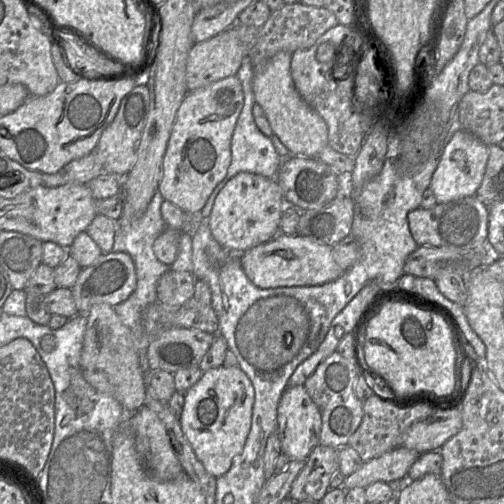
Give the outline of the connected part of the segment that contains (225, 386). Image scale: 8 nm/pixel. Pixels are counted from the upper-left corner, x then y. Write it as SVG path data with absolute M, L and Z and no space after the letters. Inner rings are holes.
M220 366L204 372L199 381L184 394L184 406L179 418L182 431L196 457L206 471L218 478L230 469L233 460L243 451L251 429L255 391L252 382L239 366Z

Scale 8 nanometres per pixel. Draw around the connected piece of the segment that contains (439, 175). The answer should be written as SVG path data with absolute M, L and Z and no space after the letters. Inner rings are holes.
M466 130L456 131L445 146L431 177L429 187L437 203L446 203L476 195L485 173L488 157L488 145Z

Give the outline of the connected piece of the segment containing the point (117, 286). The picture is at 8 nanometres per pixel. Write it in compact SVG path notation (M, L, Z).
M125 252L103 253L92 265L82 268L75 285L71 288L78 314L87 314L98 303L115 306L124 302L134 292L137 285L135 264Z

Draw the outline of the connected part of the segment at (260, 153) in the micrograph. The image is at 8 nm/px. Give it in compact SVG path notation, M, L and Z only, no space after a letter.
M246 56L236 74L242 84L244 94L244 105L238 117L231 140L231 164L228 168L224 180L230 180L240 172L250 172L267 178L275 178L281 169L281 156L279 156L270 140L257 127L252 114L252 108L255 104L255 97L252 90L252 81L254 76L254 67L250 57Z

